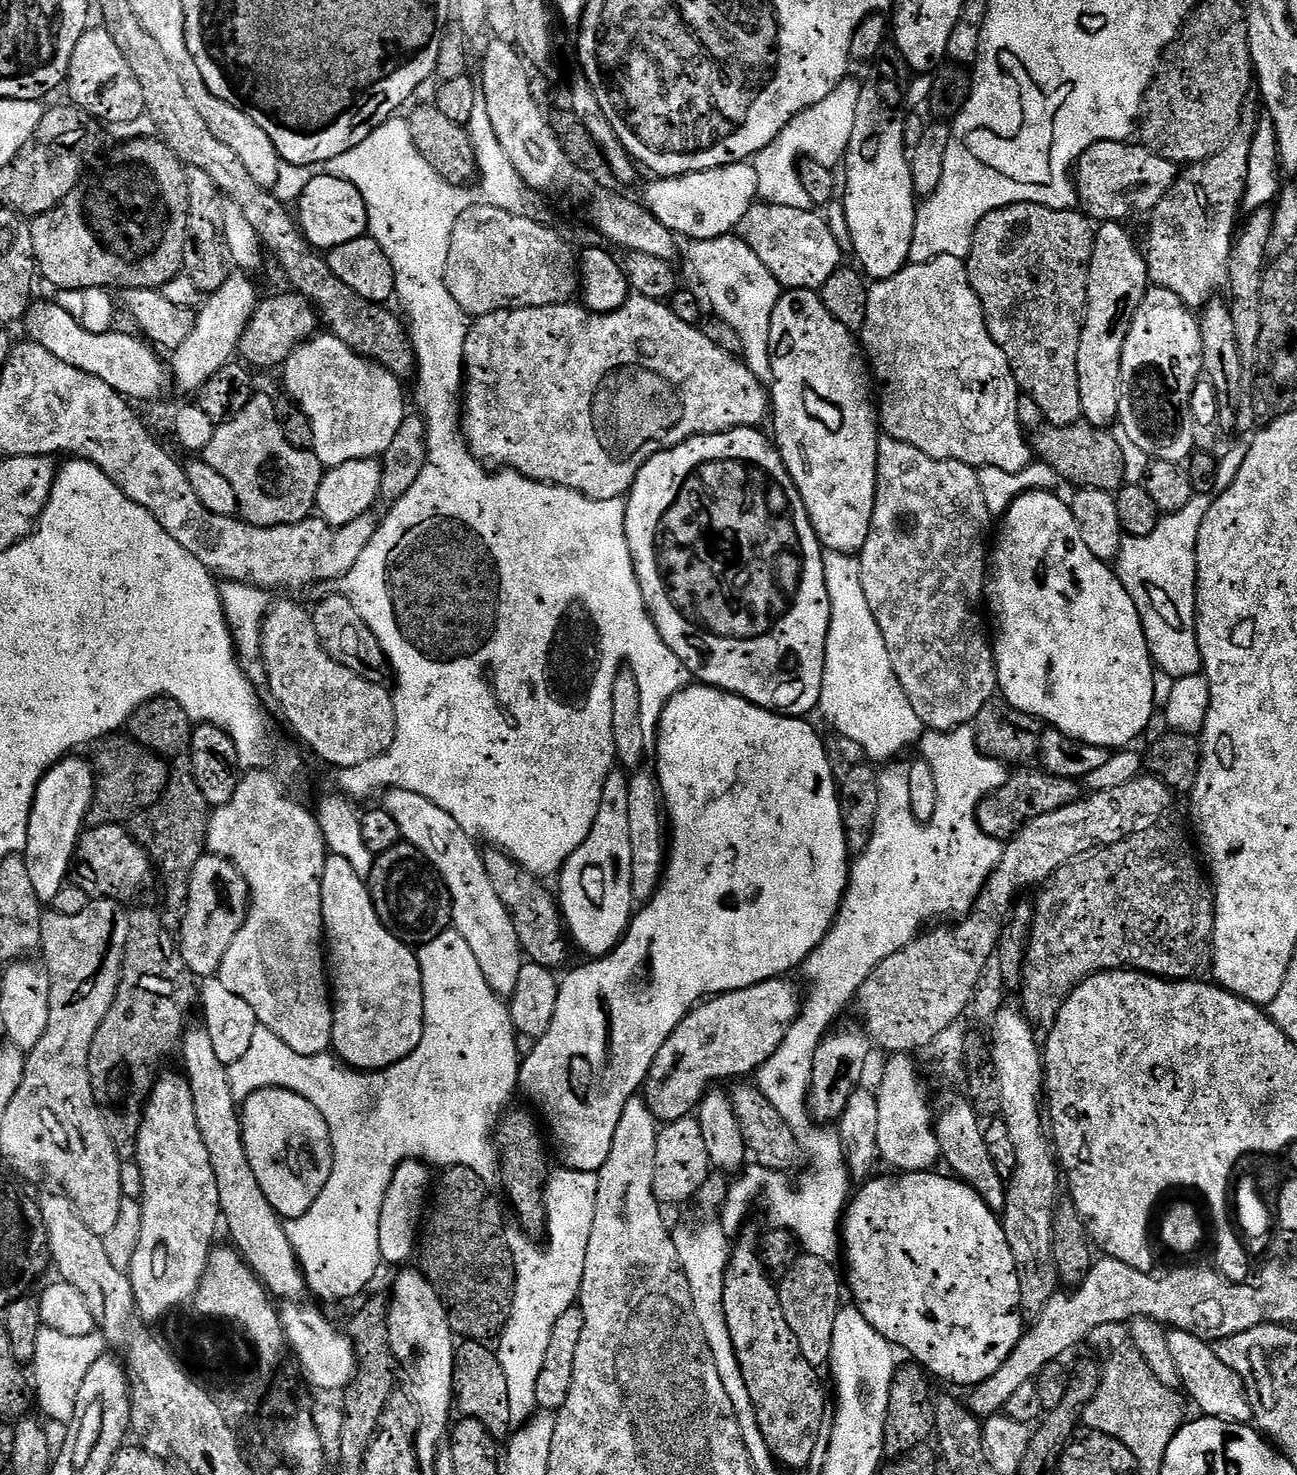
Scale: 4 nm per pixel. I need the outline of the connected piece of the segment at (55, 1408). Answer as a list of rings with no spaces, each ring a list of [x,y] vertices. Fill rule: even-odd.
[[[41,1327],[38,1334],[38,1346],[34,1350],[32,1364],[38,1366],[43,1360],[48,1360],[48,1388],[44,1384],[35,1385],[34,1400],[40,1403],[40,1408],[52,1420],[57,1420],[60,1426],[66,1426],[74,1418],[74,1406],[78,1402],[78,1390],[82,1386],[82,1378],[86,1378],[90,1366],[98,1362],[98,1358],[105,1355],[106,1341],[103,1336],[93,1334],[83,1336],[78,1342],[78,1346],[73,1350],[72,1356],[64,1352],[64,1344],[73,1343],[70,1334],[58,1334],[58,1330]],[[36,1392],[36,1396],[35,1396]]]

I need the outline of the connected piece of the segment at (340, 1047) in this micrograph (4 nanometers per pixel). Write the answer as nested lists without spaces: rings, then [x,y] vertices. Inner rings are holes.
[[[329,854],[326,866],[322,870],[322,918],[324,919],[324,939],[326,941],[326,975],[330,981],[330,999],[332,1002],[332,1046],[331,1051],[347,1067],[353,1070],[378,1072],[404,1060],[416,1049],[418,1042],[422,1042],[424,1033],[424,991],[422,990],[422,974],[420,973],[419,955],[415,956],[413,949],[400,941],[378,918],[376,907],[368,893],[368,881],[358,878],[358,874],[351,868],[350,862],[343,858]]]

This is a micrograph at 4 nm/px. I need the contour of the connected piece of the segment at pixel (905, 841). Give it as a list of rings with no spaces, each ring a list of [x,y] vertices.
[[[825,551],[824,573],[826,590],[830,594],[832,617],[827,636],[818,712],[844,735],[840,740],[841,758],[848,766],[857,763],[856,745],[858,745],[864,749],[867,755],[865,757],[869,761],[884,762],[902,753],[916,743],[921,734],[924,734],[922,756],[930,762],[934,770],[934,782],[938,782],[940,799],[940,805],[937,806],[934,818],[930,821],[921,822],[911,818],[877,820],[876,833],[870,838],[866,850],[859,853],[851,865],[848,873],[848,889],[844,891],[844,901],[840,904],[832,929],[826,934],[824,941],[804,959],[802,973],[804,972],[805,978],[812,985],[808,988],[808,996],[806,992],[803,997],[800,1016],[794,1022],[794,1026],[790,1026],[779,1050],[754,1076],[762,1094],[770,1098],[770,1106],[774,1106],[774,1110],[778,1110],[778,1114],[782,1114],[786,1122],[790,1122],[790,1130],[794,1130],[794,1138],[798,1138],[800,1151],[807,1157],[806,1164],[812,1167],[812,1172],[799,1173],[800,1185],[797,1188],[788,1181],[789,1177],[783,1172],[757,1171],[756,1180],[760,1183],[760,1190],[764,1194],[764,1208],[768,1211],[769,1225],[794,1234],[801,1249],[807,1255],[822,1258],[822,1262],[835,1265],[842,1256],[842,1217],[850,1203],[854,1179],[848,1172],[847,1158],[839,1131],[835,1127],[825,1126],[813,1120],[808,1106],[814,1056],[824,1037],[833,1031],[835,1024],[832,1023],[847,1010],[851,1000],[853,1003],[857,999],[860,987],[883,960],[890,958],[890,954],[898,954],[898,950],[902,950],[910,941],[921,935],[926,926],[936,922],[931,920],[936,920],[939,916],[963,918],[972,911],[976,899],[980,897],[980,891],[984,889],[984,884],[995,871],[1004,853],[1001,841],[990,838],[980,829],[980,823],[976,820],[976,810],[987,796],[1006,786],[1010,768],[1009,765],[990,758],[980,750],[976,741],[975,727],[952,728],[949,732],[925,731],[924,723],[918,718],[914,706],[910,704],[901,683],[898,682],[885,639],[870,610],[870,602],[866,602],[866,593],[862,590],[862,566],[859,559],[856,556]]]

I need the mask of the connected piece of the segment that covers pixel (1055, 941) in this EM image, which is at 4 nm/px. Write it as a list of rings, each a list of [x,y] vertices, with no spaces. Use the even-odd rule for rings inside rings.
[[[1168,822],[1159,823],[1154,825],[1150,830],[1142,830],[1138,834],[1134,834],[1130,838],[1126,838],[1122,842],[1117,844],[1111,844],[1108,848],[1099,849],[1087,856],[1081,856],[1078,860],[1072,860],[1068,864],[1063,864],[1059,870],[1052,875],[1052,879],[1047,881],[1039,889],[1040,898],[1034,902],[1034,915],[1032,918],[1032,932],[1028,935],[1028,955],[1026,957],[1026,967],[1022,972],[1022,985],[1024,984],[1024,1004],[1022,1003],[1022,1011],[1025,1016],[1027,1016],[1028,1021],[1032,1024],[1032,1030],[1036,1034],[1036,1040],[1042,1046],[1048,1041],[1048,1035],[1050,1030],[1054,1030],[1054,1022],[1056,1021],[1056,1016],[1062,1010],[1062,1006],[1066,1002],[1066,998],[1073,990],[1078,987],[1078,985],[1085,980],[1088,976],[1093,976],[1096,972],[1115,972],[1117,970],[1135,970],[1138,972],[1147,972],[1150,976],[1158,976],[1165,980],[1194,980],[1203,977],[1203,972],[1207,973],[1212,967],[1212,935],[1214,934],[1214,922],[1216,921],[1216,897],[1214,895],[1213,885],[1210,883],[1209,877],[1206,875],[1205,869],[1202,867],[1201,857],[1198,855],[1197,849],[1193,844],[1188,841],[1188,836],[1180,828],[1171,828]]]

